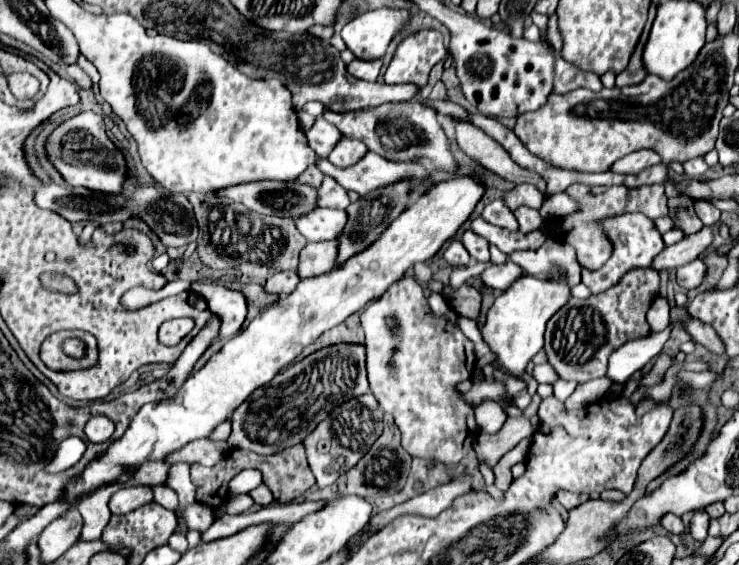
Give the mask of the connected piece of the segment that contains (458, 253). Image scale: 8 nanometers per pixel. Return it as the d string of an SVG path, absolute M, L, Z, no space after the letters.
M452 240L450 246L448 246L446 252L444 252L444 260L446 260L448 264L452 264L452 266L466 266L468 260L470 260L470 256L468 256L468 252L464 250L464 246L462 246L460 240Z

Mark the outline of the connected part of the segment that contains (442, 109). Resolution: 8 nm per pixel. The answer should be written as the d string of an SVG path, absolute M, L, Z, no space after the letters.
M428 100L428 102L432 102L432 108L436 108L440 114L446 114L456 120L468 120L468 114L460 104L454 104L450 100Z

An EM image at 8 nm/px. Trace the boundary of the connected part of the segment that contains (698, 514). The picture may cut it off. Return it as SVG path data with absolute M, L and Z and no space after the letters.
M696 510L692 520L690 520L690 534L694 540L702 542L708 536L708 520L710 516L704 510Z

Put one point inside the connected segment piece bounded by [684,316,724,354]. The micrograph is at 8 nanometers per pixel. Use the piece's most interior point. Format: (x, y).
(703, 334)

